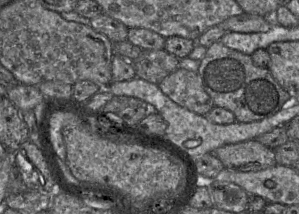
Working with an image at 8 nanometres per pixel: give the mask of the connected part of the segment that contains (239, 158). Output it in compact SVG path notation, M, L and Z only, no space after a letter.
M258 140L243 141L219 147L211 152L227 170L260 171L276 165L274 149Z

